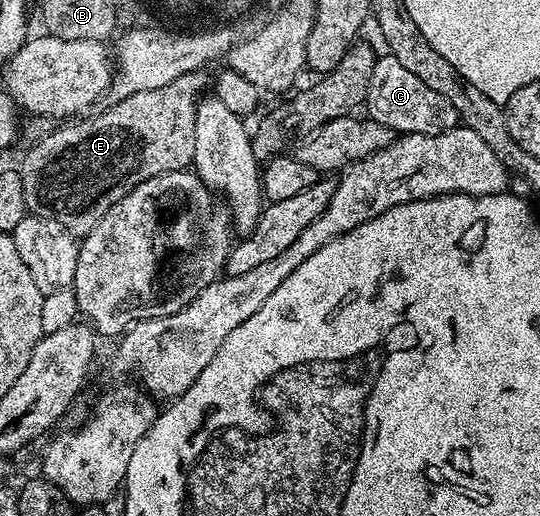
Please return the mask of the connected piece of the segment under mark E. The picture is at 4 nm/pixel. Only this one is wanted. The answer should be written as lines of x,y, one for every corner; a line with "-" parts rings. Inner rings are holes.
203,71
186,73
173,79
173,83
165,83
165,87
137,91
137,95
108,104
108,109
101,110
96,117
84,116
60,124
63,125
60,129
41,138
24,155
23,166
17,169
28,210
42,211
72,235
86,235
103,218
105,211
109,211
109,207
125,199
125,195
129,195
129,191
138,184
145,183
145,179
188,168
194,159
195,107
209,85
209,77
207,81
205,74

